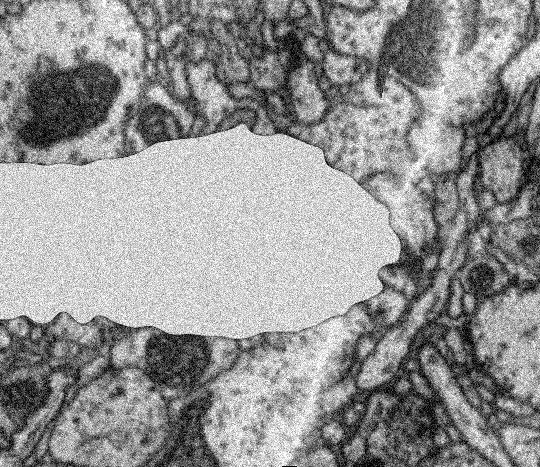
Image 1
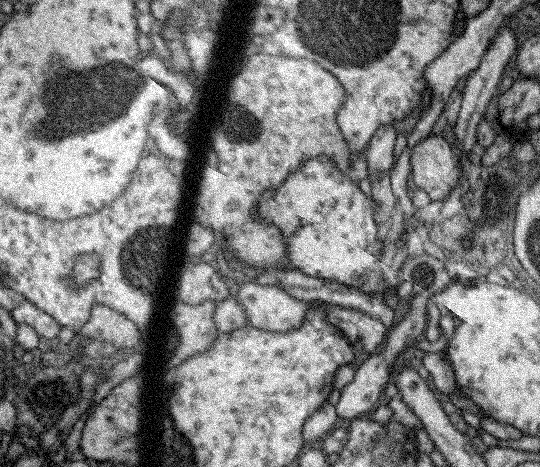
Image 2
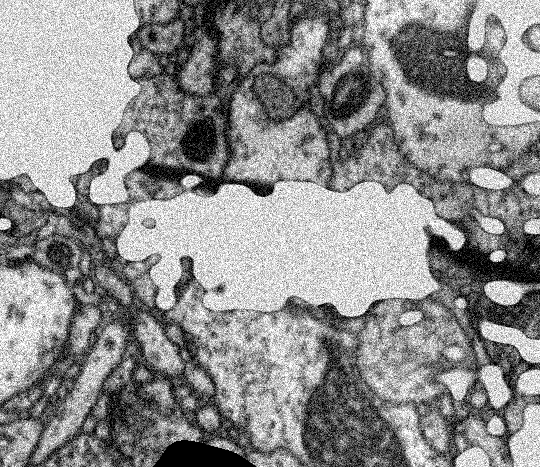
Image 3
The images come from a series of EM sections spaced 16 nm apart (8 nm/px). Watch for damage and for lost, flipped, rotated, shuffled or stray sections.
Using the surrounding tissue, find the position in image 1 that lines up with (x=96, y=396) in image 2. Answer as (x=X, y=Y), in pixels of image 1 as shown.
(x=64, y=397)

